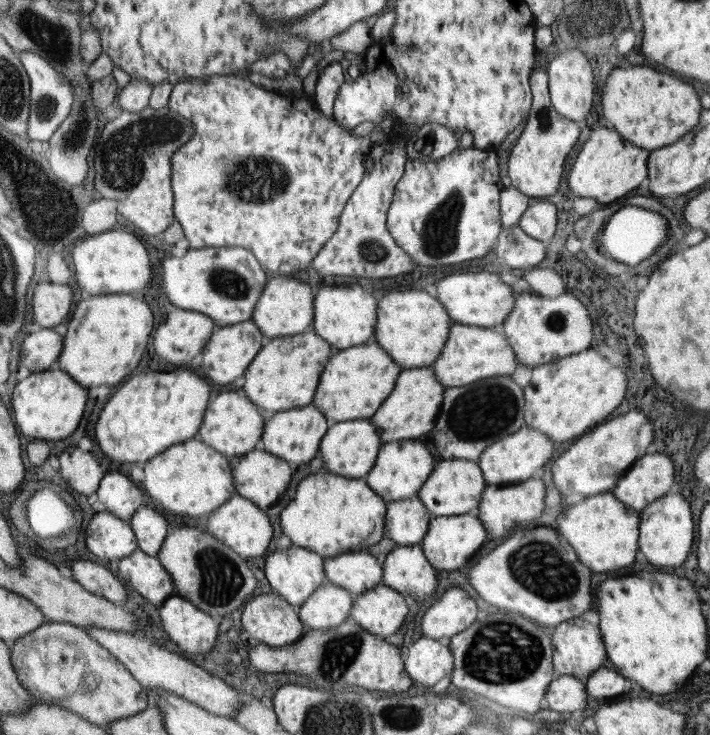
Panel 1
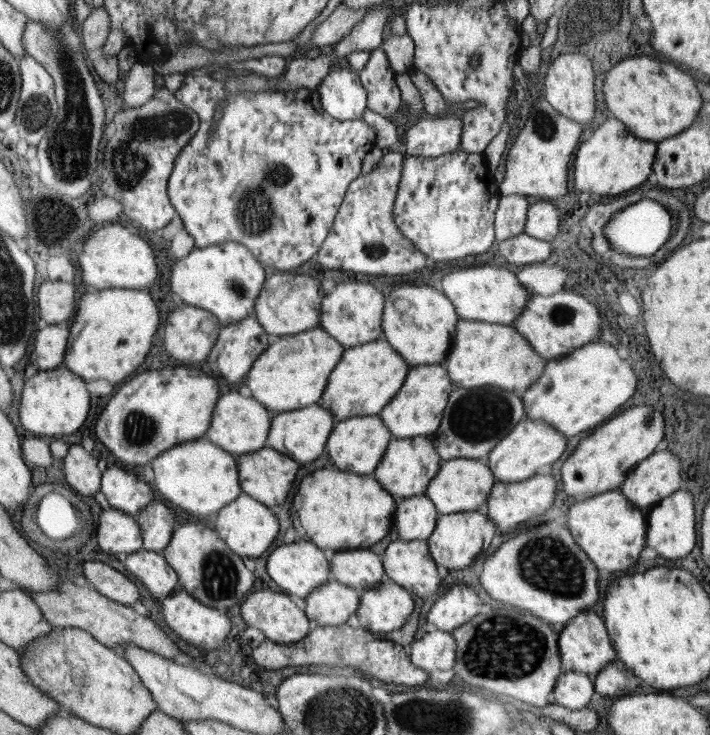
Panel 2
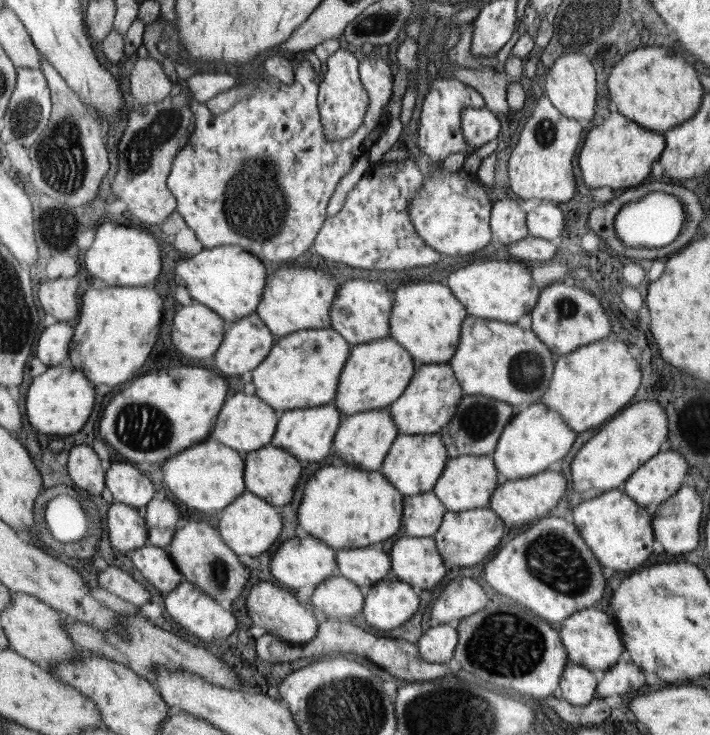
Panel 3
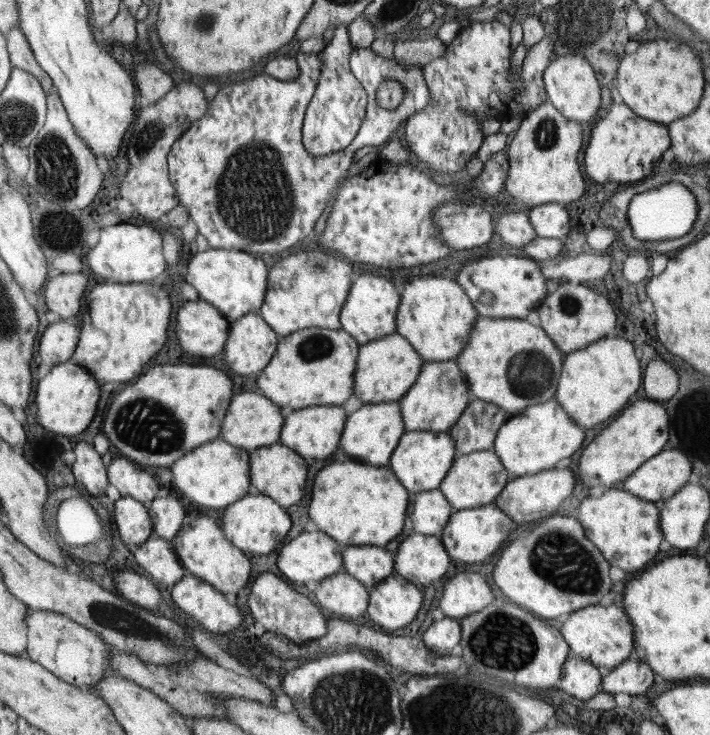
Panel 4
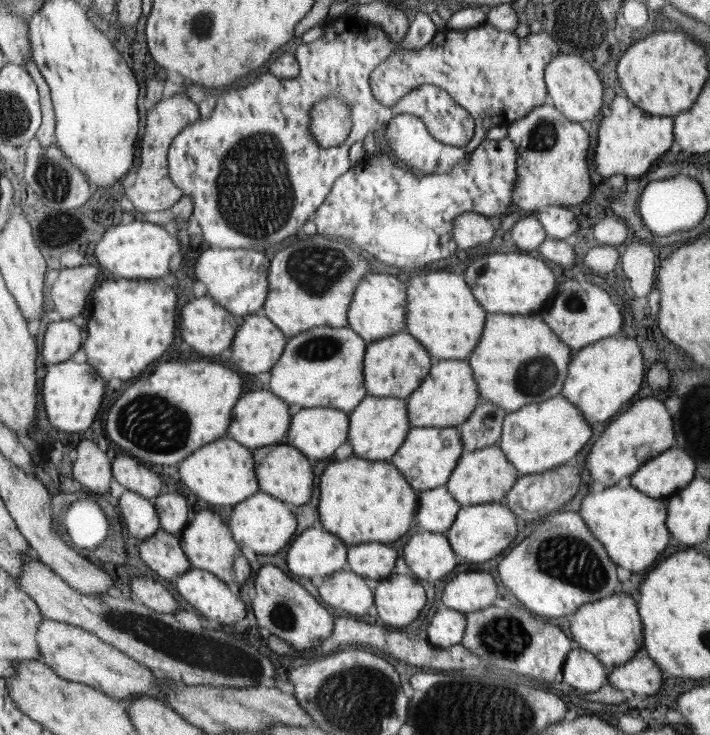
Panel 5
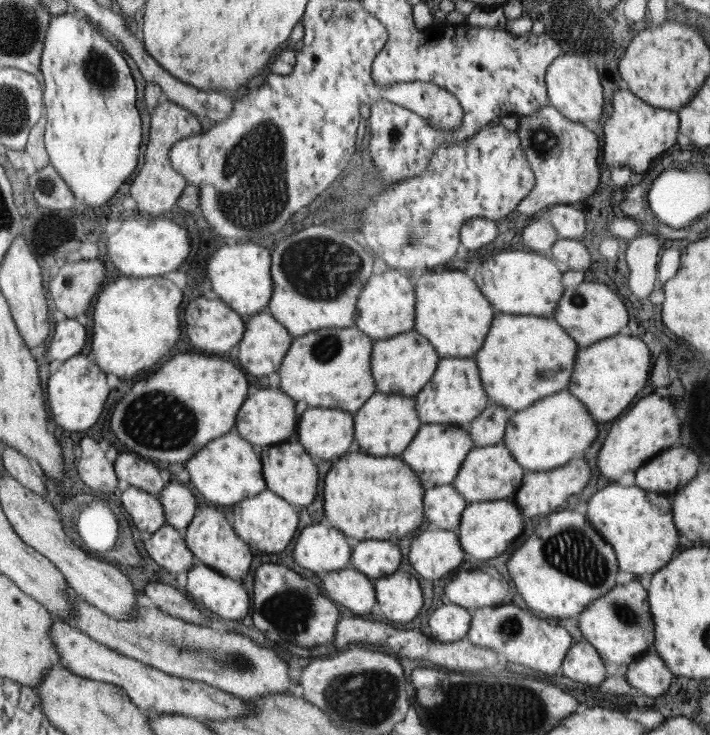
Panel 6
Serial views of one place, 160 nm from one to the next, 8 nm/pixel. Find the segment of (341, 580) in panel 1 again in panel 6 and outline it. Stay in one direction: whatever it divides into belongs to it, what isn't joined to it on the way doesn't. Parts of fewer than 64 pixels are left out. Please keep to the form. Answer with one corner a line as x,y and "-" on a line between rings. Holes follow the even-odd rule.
368,540
352,550
350,561
350,566
368,578
382,578
398,570
402,564
402,552
396,548
396,542

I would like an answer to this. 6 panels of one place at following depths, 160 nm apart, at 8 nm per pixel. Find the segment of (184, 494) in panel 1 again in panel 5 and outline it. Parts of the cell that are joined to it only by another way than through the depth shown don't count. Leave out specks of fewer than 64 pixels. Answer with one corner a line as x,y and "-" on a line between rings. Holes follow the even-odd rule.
224,436
204,448
206,450
198,450
198,454
190,454
190,458
178,466
182,481
198,498
214,506
234,506
260,492
259,482
256,482
257,474
254,474
253,452
248,447

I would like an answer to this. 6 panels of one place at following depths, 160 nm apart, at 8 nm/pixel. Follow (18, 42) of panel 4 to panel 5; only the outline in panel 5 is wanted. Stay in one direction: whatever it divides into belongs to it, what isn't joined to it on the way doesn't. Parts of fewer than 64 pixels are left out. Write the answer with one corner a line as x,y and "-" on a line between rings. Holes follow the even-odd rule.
32,60
26,62
24,68
33,75
34,82
37,83
37,89
40,91
41,110
44,113
44,120
41,122
41,128
37,130
36,137
40,141
42,148
48,148
48,145
55,140
56,124
56,115
50,98
51,90

